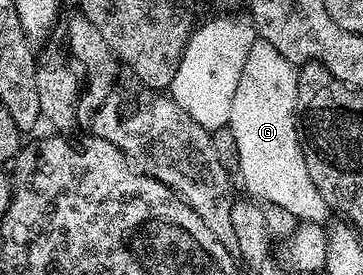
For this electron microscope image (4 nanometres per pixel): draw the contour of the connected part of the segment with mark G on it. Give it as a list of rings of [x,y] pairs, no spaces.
[[[256,40],[252,44],[252,48],[248,52],[248,60],[244,60],[244,72],[240,72],[240,84],[236,84],[236,96],[232,96],[232,112],[230,113],[229,127],[232,134],[236,138],[237,151],[239,153],[239,170],[238,174],[242,178],[242,182],[246,185],[246,190],[259,203],[279,205],[285,211],[290,212],[297,220],[303,223],[325,223],[326,214],[328,215],[328,207],[324,204],[324,200],[320,196],[320,192],[316,192],[316,184],[312,184],[312,176],[308,176],[308,164],[304,160],[304,152],[302,151],[302,143],[298,132],[298,124],[296,121],[296,111],[298,108],[298,72],[299,67],[293,62],[284,60],[284,56],[280,56],[280,52],[276,52],[276,48],[272,48],[272,44],[268,44],[264,40]]]

